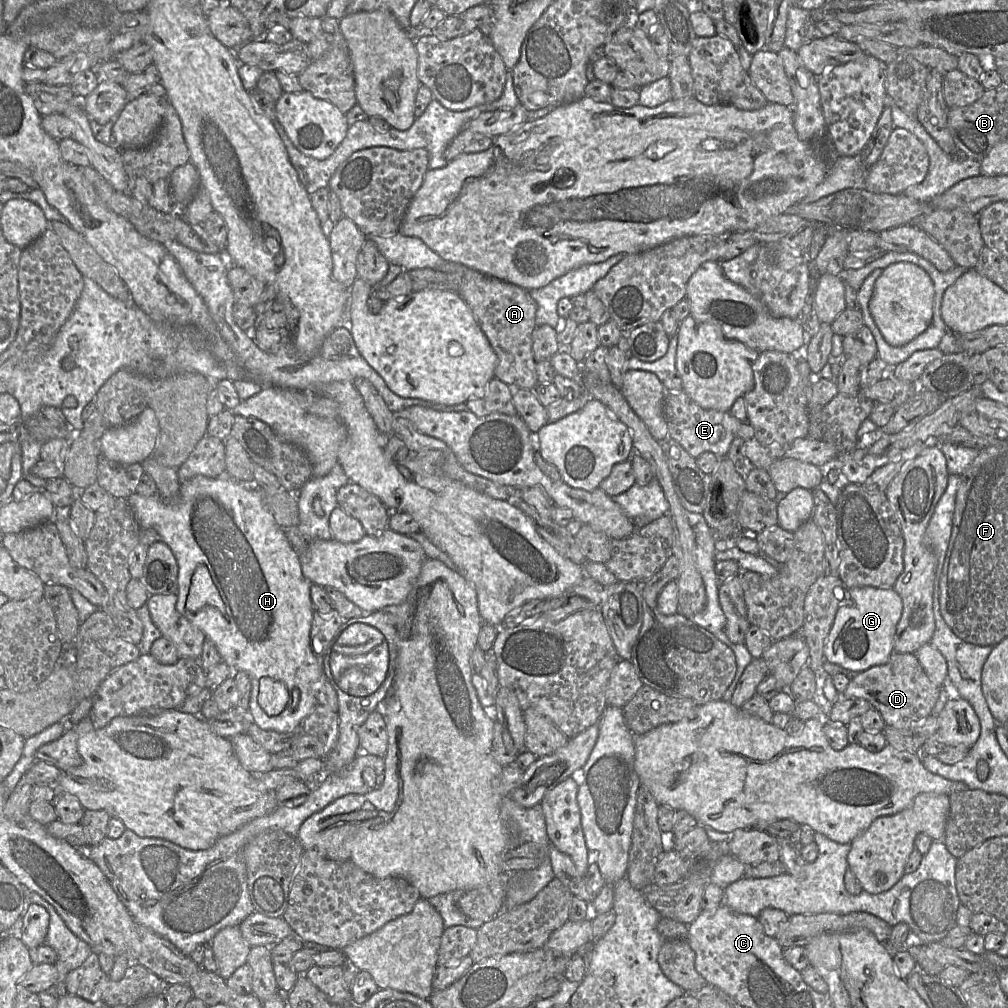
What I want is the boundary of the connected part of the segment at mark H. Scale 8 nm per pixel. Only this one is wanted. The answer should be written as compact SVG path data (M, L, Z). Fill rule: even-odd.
M197 475L180 484L178 499L165 501L159 493L145 497L134 493L127 499L140 528L154 529L161 541L173 551L178 563L177 611L202 630L215 644L222 661L234 672L244 671L250 676L252 690L249 711L251 721L263 730L290 733L301 728L304 720L318 704L317 694L324 675L322 659L312 651L310 632L314 607L310 596L311 583L304 577L299 557L288 541L285 530L275 521L264 504L258 486L244 485L228 475L209 478ZM204 564L225 603L226 613L214 606L204 606L198 612L187 610L186 604L197 566ZM270 677L285 684L290 692L286 709L277 716L269 716L258 702L260 679Z

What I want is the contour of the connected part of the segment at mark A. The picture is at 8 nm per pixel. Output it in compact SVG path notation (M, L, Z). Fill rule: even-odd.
M467 268L461 276L461 287L457 294L473 312L497 355L495 377L507 385L533 390L538 384L536 362L532 353L536 304L529 292L518 285Z

